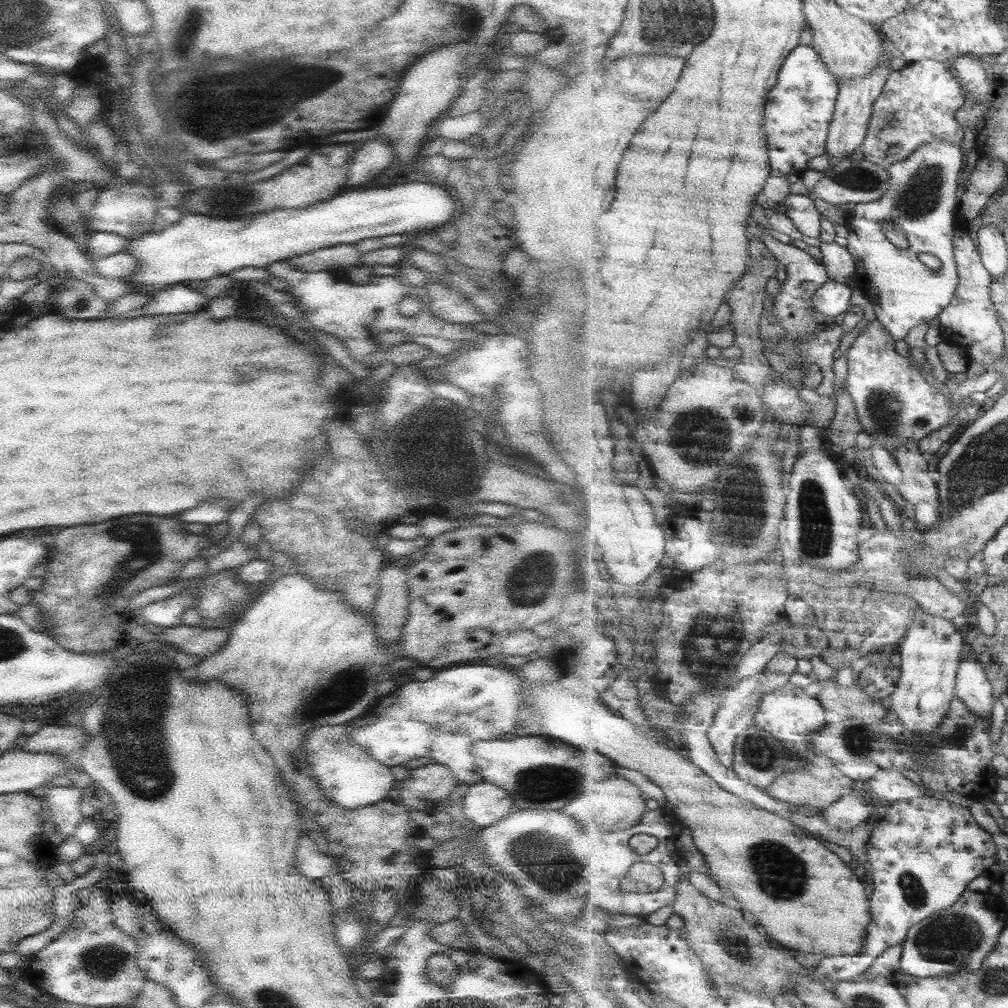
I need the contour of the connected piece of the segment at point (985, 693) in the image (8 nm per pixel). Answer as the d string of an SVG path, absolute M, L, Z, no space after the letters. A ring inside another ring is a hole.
M968 649L957 673L956 692L973 714L991 718L993 685L983 665L970 656Z

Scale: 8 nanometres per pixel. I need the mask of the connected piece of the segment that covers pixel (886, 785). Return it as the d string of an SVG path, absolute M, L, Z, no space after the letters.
M891 769L879 771L868 780L868 783L873 794L889 803L905 799L933 797L933 791L923 791L913 780L905 778L905 774L901 771Z

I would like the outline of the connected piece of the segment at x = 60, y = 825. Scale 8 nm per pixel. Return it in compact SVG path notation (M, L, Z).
M75 785L69 787L55 786L45 789L41 793L41 797L44 799L45 804L45 815L49 822L51 822L55 827L55 833L64 836L73 836L75 830L83 825L83 815L81 815L80 810L80 796L81 789L77 788Z

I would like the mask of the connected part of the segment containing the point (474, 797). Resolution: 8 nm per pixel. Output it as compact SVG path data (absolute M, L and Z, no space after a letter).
M482 780L469 786L461 804L464 817L483 829L510 814L513 799L503 788Z

